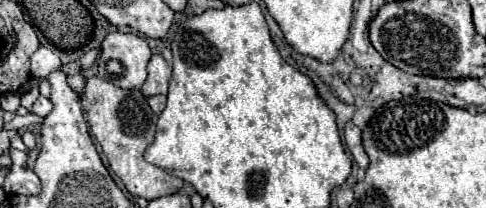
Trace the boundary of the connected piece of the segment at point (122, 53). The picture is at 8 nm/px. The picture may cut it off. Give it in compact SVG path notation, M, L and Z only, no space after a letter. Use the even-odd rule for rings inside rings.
M119 30L109 32L101 44L97 76L125 90L141 88L147 78L149 58L149 44L141 36Z

